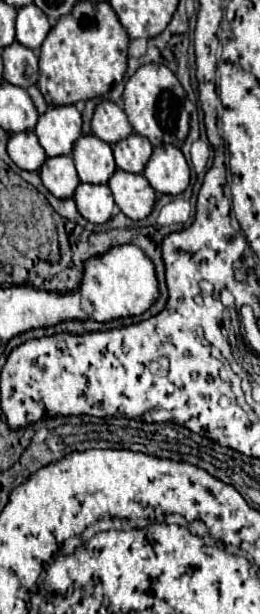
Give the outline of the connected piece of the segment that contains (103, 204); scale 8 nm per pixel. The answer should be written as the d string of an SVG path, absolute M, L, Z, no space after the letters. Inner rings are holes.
M80 182L74 192L74 202L78 212L92 224L108 222L116 210L116 204L108 186Z

